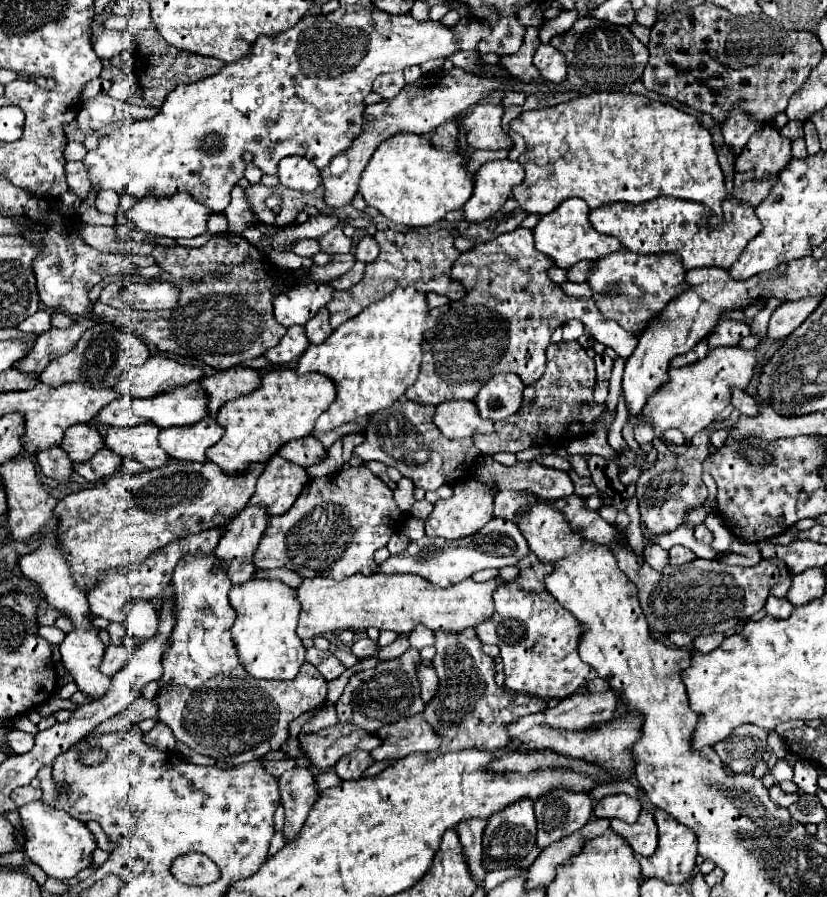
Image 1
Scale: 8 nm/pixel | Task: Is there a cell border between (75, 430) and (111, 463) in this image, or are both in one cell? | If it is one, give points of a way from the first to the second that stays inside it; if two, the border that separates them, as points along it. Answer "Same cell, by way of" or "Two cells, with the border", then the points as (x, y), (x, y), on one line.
Two cells, with the border (73, 464), (90, 461), (105, 446)

